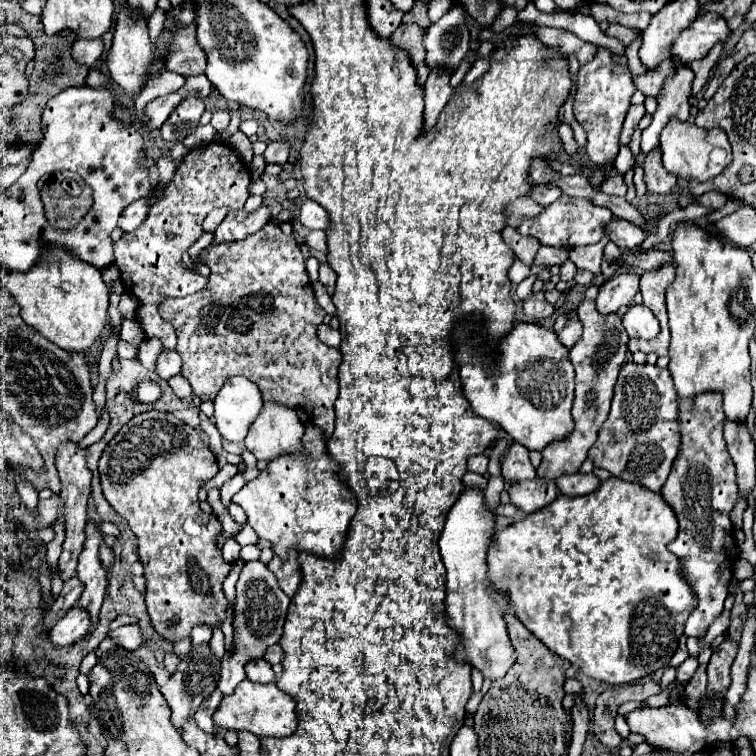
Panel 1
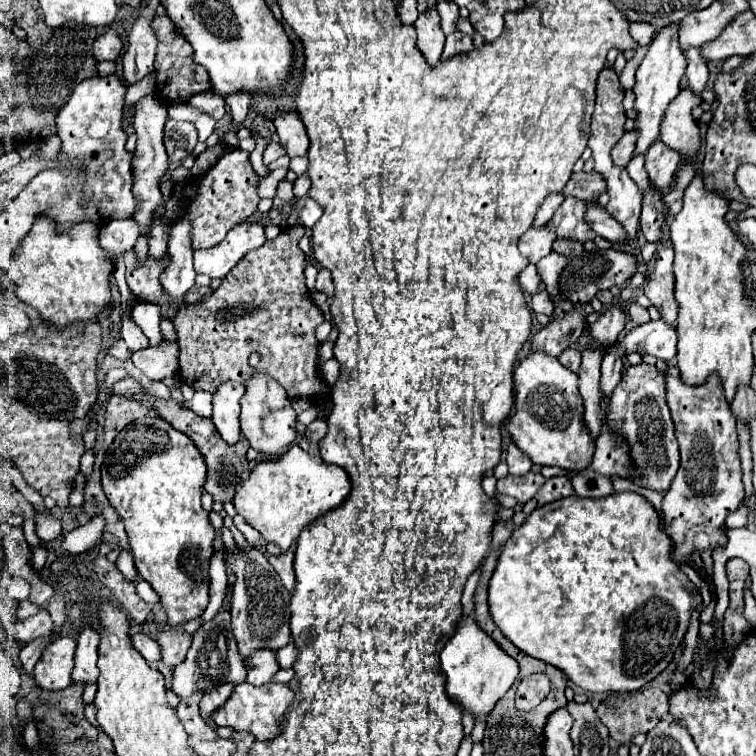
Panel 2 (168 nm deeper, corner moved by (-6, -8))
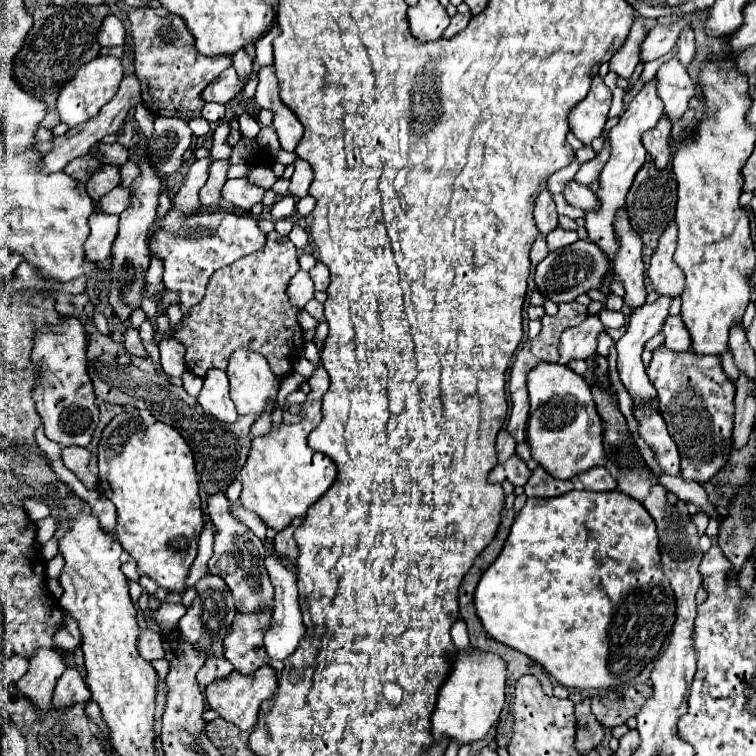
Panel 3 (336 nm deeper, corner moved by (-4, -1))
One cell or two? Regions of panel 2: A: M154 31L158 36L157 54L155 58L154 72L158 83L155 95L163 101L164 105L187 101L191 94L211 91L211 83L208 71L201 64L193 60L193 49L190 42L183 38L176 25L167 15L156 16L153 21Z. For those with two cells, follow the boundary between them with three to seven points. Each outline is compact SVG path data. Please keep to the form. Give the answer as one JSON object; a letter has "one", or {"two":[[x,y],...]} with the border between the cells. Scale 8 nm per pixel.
{"A":"one"}

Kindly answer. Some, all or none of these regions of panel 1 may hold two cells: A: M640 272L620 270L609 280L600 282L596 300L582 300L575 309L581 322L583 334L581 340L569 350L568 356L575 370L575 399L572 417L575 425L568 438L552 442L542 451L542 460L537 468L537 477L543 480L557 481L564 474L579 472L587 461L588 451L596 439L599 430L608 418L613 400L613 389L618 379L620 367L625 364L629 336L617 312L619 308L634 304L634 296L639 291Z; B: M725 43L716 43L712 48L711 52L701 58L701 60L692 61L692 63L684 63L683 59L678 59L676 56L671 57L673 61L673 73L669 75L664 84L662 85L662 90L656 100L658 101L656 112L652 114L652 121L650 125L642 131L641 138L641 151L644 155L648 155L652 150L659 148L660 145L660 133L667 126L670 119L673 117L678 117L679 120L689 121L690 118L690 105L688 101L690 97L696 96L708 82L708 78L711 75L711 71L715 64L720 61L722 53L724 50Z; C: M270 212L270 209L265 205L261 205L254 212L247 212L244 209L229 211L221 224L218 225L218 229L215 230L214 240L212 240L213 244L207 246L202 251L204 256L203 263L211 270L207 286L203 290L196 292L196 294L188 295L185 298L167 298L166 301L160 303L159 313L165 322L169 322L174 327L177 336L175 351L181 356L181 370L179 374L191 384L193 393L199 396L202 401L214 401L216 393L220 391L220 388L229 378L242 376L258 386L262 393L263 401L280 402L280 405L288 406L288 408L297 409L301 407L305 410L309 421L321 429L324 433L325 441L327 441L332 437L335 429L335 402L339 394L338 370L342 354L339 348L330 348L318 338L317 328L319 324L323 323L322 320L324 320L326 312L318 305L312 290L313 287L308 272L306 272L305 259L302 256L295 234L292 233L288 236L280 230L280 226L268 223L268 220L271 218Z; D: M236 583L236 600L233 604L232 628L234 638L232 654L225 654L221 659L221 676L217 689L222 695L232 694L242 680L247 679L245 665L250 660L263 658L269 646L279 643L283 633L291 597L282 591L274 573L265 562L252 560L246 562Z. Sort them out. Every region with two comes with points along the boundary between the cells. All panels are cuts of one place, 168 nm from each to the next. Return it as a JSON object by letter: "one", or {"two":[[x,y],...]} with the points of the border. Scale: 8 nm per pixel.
{"A":{"two":[[595,301],[594,305],[601,313],[616,313]]},"B":{"two":[[689,63],[688,66],[694,74],[690,90],[691,96]]},"C":{"two":[[267,223],[243,239],[212,244]]},"D":"one"}

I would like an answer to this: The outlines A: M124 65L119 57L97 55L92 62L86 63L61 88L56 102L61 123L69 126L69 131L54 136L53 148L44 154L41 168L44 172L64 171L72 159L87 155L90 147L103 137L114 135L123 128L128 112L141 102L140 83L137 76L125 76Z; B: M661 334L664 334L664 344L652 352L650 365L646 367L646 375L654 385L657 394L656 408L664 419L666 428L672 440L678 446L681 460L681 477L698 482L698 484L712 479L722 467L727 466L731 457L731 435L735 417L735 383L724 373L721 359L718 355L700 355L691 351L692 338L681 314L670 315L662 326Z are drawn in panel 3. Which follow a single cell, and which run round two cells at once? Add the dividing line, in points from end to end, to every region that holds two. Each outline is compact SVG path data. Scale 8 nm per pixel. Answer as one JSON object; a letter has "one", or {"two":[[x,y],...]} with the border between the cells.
{"A":{"two":[[125,76],[119,83],[115,93],[94,116],[69,128]]},"B":{"two":[[662,344],[676,351],[690,350]]}}

